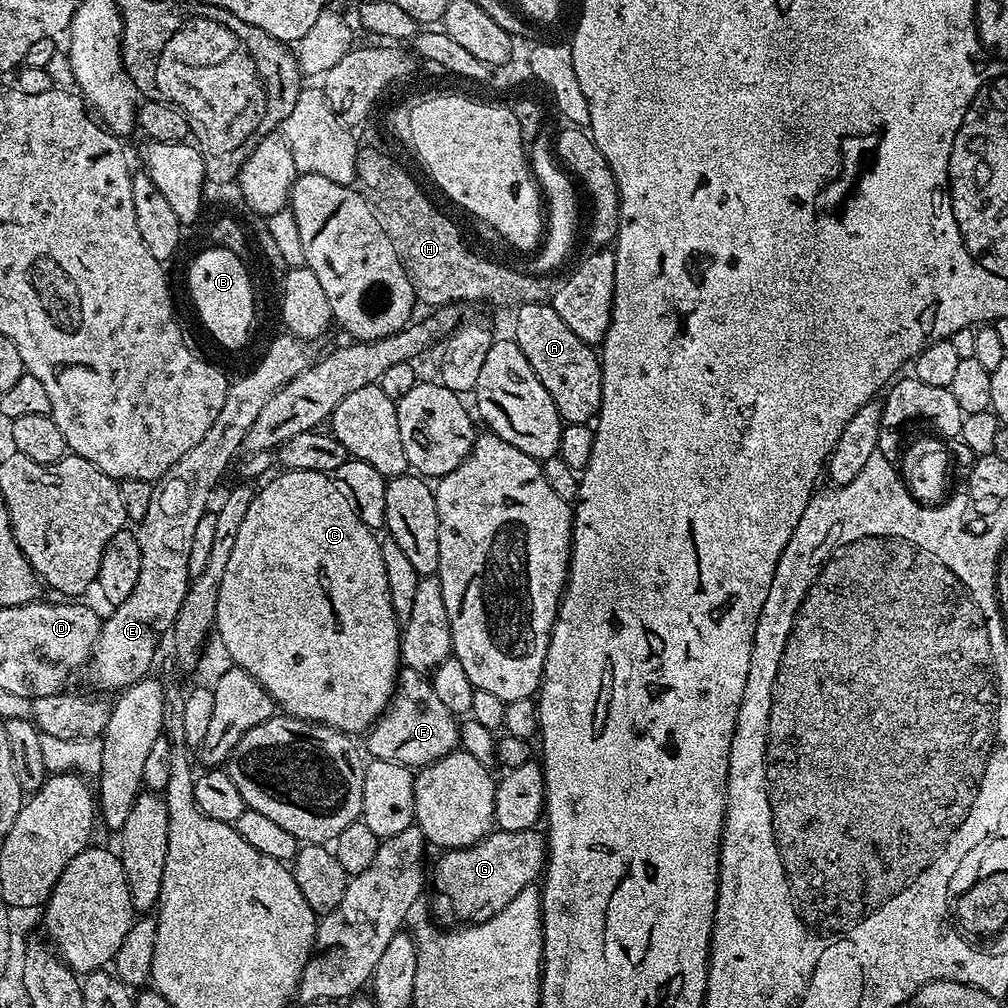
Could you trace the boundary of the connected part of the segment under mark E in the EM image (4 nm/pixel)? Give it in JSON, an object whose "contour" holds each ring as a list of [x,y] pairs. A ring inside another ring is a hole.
{"contour":[[[283,334],[272,340],[272,345],[264,352],[264,357],[256,364],[253,372],[233,379],[226,390],[226,402],[222,402],[222,411],[210,430],[202,437],[202,442],[169,470],[166,476],[155,481],[150,498],[150,507],[146,509],[146,518],[138,522],[135,529],[138,538],[138,550],[142,550],[142,566],[138,570],[138,583],[126,602],[115,605],[112,613],[100,625],[100,636],[92,652],[90,669],[92,680],[100,688],[115,693],[129,688],[134,682],[145,679],[156,660],[156,651],[160,648],[160,639],[176,622],[178,610],[188,593],[190,577],[190,546],[194,542],[194,529],[209,511],[208,495],[212,487],[224,476],[228,463],[244,447],[246,430],[250,430],[254,418],[258,418],[262,406],[283,384],[290,382],[310,363],[309,345],[299,336]]]}

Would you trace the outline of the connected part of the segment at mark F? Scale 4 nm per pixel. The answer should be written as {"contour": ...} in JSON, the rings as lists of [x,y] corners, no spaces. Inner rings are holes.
{"contour":[[[404,668],[388,705],[380,719],[368,729],[367,755],[373,760],[398,762],[407,768],[419,770],[428,764],[446,758],[446,754],[457,751],[460,743],[460,726],[457,717],[446,710],[446,705],[434,694],[431,679],[421,673]]]}

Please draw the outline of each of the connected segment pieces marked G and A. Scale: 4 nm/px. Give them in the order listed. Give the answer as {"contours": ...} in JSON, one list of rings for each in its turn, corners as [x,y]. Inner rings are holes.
{"contours":[[[[527,828],[526,830],[518,830],[517,832],[501,832],[499,830],[493,830],[484,837],[483,840],[479,840],[477,844],[470,845],[469,848],[454,848],[443,853],[444,856],[436,864],[436,873],[431,873],[430,880],[436,883],[436,904],[434,900],[434,912],[441,916],[444,920],[456,919],[456,922],[471,922],[473,924],[481,924],[484,920],[494,918],[494,914],[498,914],[502,911],[509,902],[514,898],[518,898],[518,894],[524,888],[531,888],[543,877],[544,866],[548,863],[548,842],[543,831],[536,828]]],[[[551,303],[522,304],[515,309],[517,346],[526,354],[526,362],[534,366],[538,382],[546,386],[554,406],[564,424],[588,424],[595,421],[602,402],[602,370],[597,349],[582,342],[562,318]]]]}

